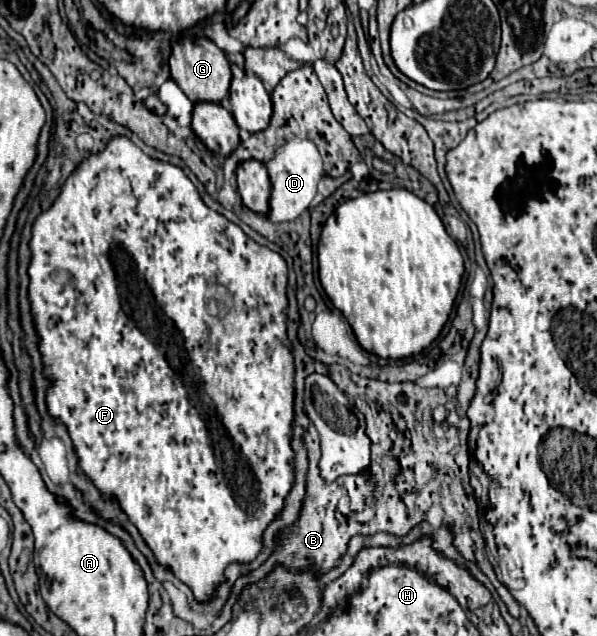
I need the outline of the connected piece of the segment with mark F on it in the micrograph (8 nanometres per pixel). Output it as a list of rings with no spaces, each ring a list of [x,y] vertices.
[[[110,138],[110,142],[106,144],[106,148],[98,154],[90,154],[90,158],[86,158],[86,162],[82,162],[82,166],[78,166],[78,170],[74,170],[74,174],[70,174],[66,178],[66,182],[60,188],[60,194],[56,196],[56,200],[52,202],[52,206],[46,212],[40,212],[38,218],[32,224],[32,238],[28,242],[30,246],[30,266],[28,266],[28,276],[30,276],[30,286],[28,286],[28,300],[30,300],[30,312],[34,318],[34,328],[40,336],[40,344],[38,348],[42,350],[42,364],[44,364],[44,376],[46,380],[50,380],[52,384],[46,390],[46,406],[48,406],[48,416],[58,420],[60,424],[66,426],[70,440],[74,444],[76,456],[78,456],[78,466],[80,470],[86,474],[86,478],[102,492],[104,500],[118,500],[122,512],[130,518],[130,522],[138,528],[138,532],[142,534],[144,542],[148,544],[148,548],[152,550],[156,562],[164,568],[170,568],[174,572],[174,576],[178,580],[182,580],[194,594],[194,598],[198,602],[210,602],[216,596],[216,588],[218,584],[226,582],[224,570],[226,566],[238,562],[238,564],[250,564],[256,560],[258,556],[258,546],[262,546],[262,534],[266,530],[268,524],[272,524],[280,512],[284,510],[284,500],[290,494],[296,474],[294,474],[294,450],[292,450],[292,434],[294,434],[294,352],[292,352],[292,342],[288,338],[288,296],[286,296],[286,286],[288,286],[288,264],[286,260],[278,254],[272,252],[266,246],[256,244],[252,238],[248,238],[244,234],[244,230],[240,226],[236,226],[234,222],[230,222],[226,216],[210,210],[196,186],[190,182],[190,178],[184,174],[182,168],[170,164],[170,162],[162,162],[156,158],[146,156],[134,142],[130,142],[130,138]]]

